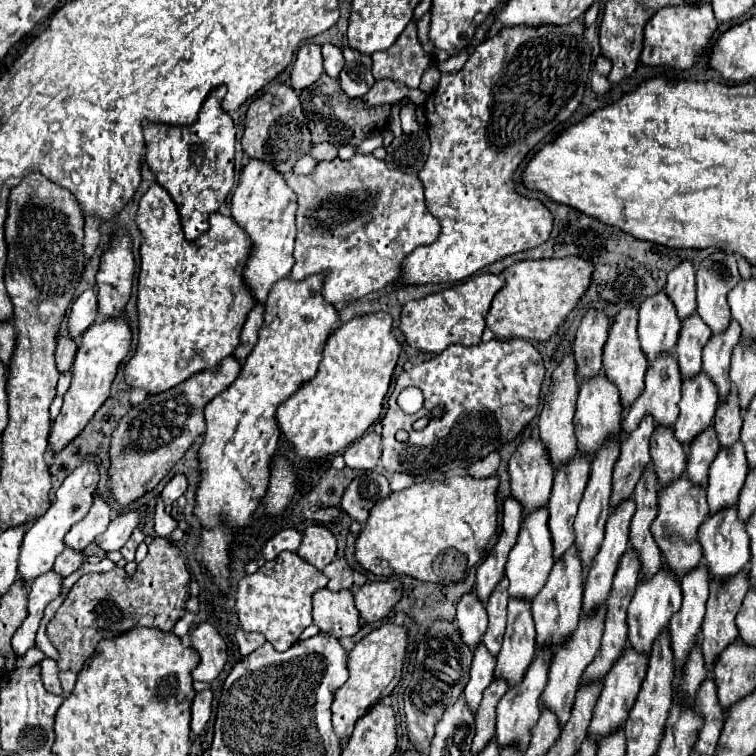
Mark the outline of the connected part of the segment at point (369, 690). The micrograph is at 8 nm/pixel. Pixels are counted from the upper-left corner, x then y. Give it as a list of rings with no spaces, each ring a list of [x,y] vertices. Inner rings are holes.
[[[383,624],[381,628],[367,634],[361,642],[355,644],[355,648],[349,652],[347,668],[349,668],[349,680],[335,692],[335,700],[331,702],[331,720],[335,734],[341,740],[341,748],[345,746],[345,740],[351,736],[355,722],[381,698],[389,696],[393,688],[397,686],[401,678],[403,668],[403,654],[407,646],[407,630],[403,626],[395,624]]]

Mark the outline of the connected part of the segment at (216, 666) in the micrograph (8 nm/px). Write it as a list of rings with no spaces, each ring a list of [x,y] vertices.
[[[201,622],[191,632],[191,648],[201,656],[201,662],[191,672],[193,680],[201,682],[215,680],[227,662],[227,644],[219,636],[215,626],[209,622]]]

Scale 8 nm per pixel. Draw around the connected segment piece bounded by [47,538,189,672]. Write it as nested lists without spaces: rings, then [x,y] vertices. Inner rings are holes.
[[[155,538],[149,544],[149,552],[139,562],[137,572],[133,576],[127,576],[123,568],[113,568],[105,574],[83,574],[75,582],[75,586],[69,590],[65,602],[55,612],[53,620],[47,624],[47,636],[59,652],[57,668],[79,672],[83,668],[83,664],[95,654],[95,648],[101,640],[125,634],[135,626],[149,626],[149,628],[157,628],[161,632],[171,632],[175,622],[179,618],[183,618],[183,614],[185,614],[183,608],[185,608],[187,600],[189,600],[189,572],[185,566],[185,558],[181,556],[181,550],[167,538]]]

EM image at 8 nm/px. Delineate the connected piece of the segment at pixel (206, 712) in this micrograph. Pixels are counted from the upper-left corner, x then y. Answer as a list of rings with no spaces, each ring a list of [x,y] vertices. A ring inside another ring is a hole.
[[[201,690],[195,694],[193,706],[191,706],[191,732],[195,736],[203,730],[203,726],[211,716],[211,700],[213,700],[211,690]]]

